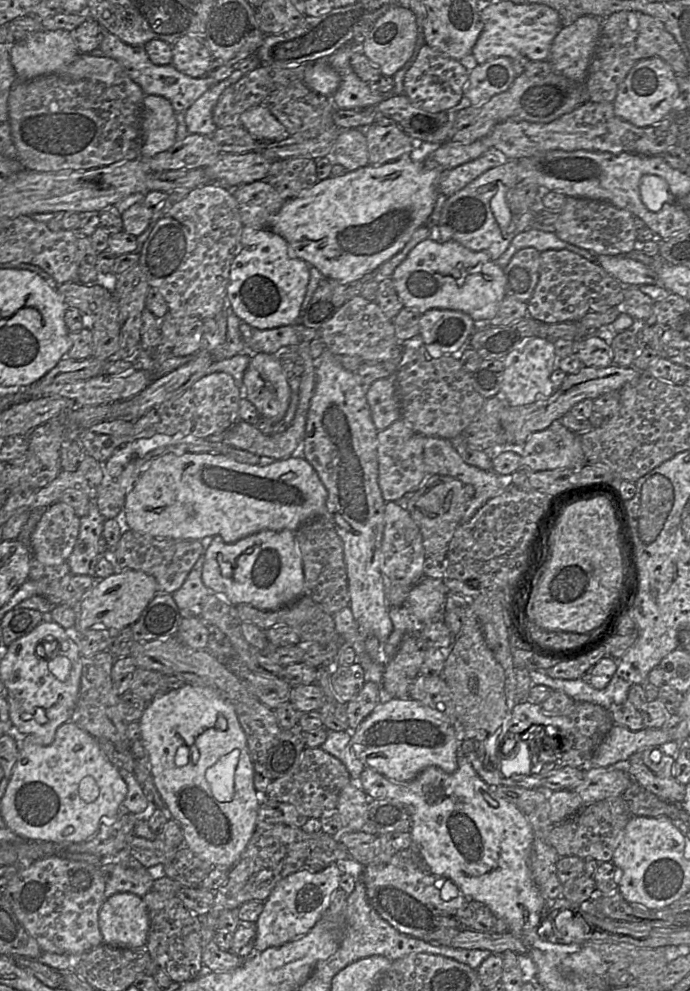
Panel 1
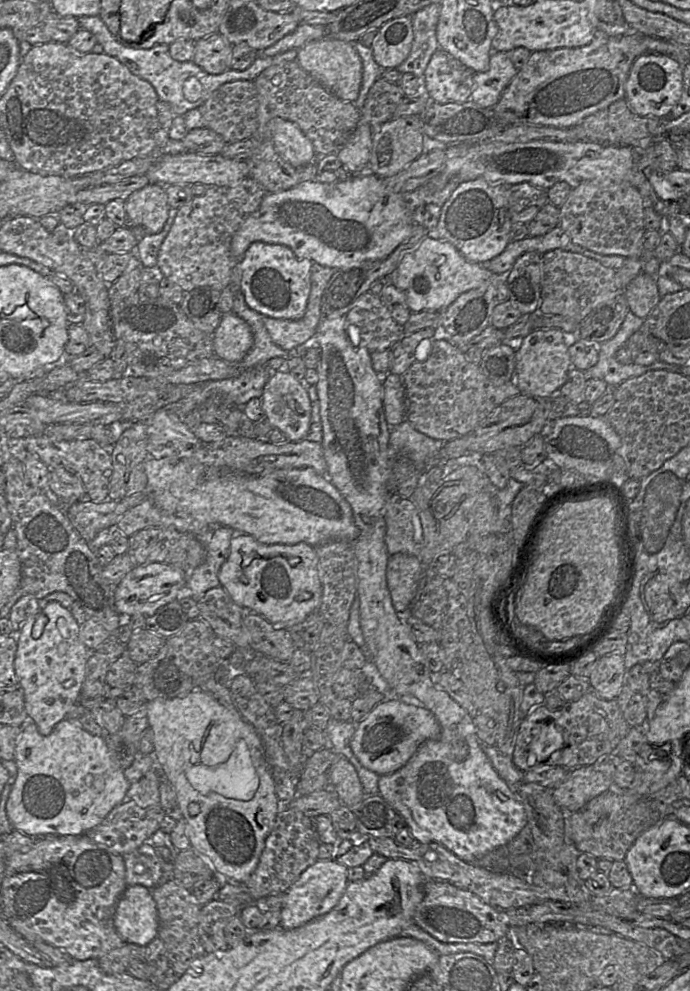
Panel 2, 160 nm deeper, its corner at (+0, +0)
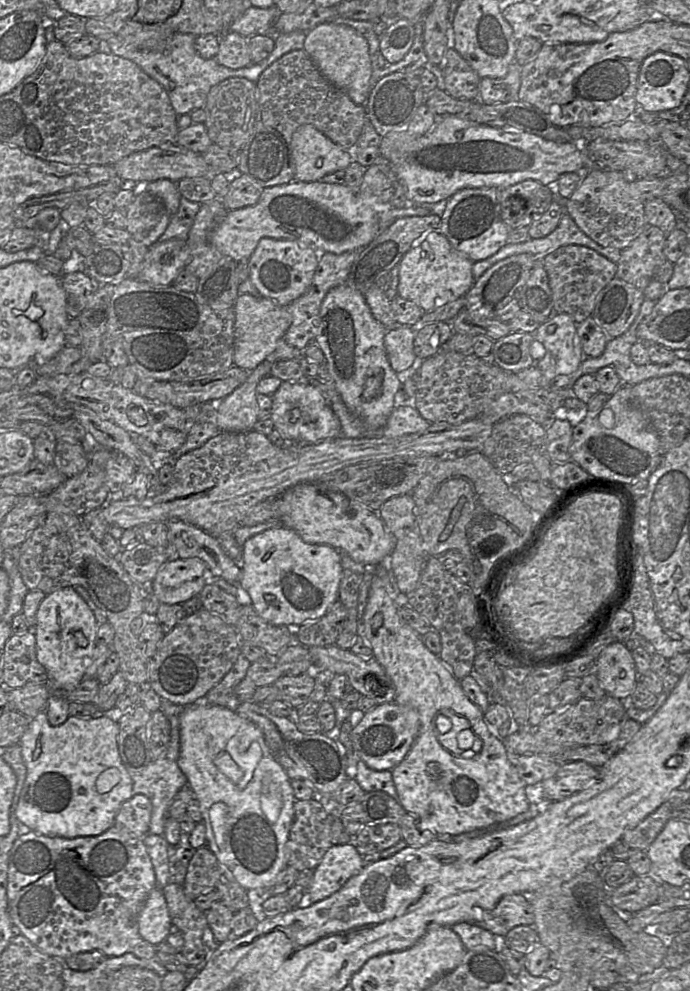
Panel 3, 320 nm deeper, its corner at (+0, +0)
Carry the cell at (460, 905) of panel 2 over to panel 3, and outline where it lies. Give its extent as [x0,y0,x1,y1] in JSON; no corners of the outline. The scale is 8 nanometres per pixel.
[477,894,535,936]

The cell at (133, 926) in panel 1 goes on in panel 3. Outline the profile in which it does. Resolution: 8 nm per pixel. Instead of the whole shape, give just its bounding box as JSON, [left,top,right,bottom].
[138,888,172,946]

